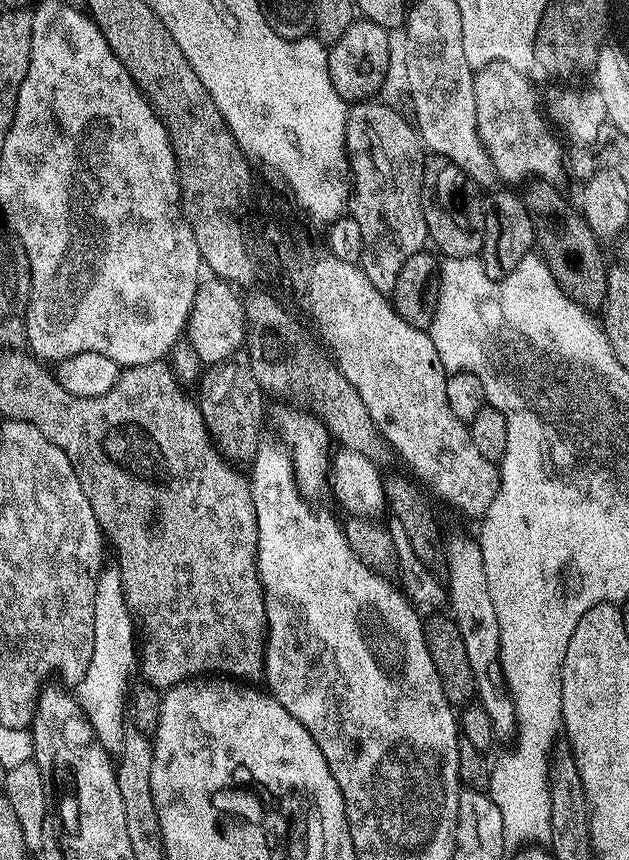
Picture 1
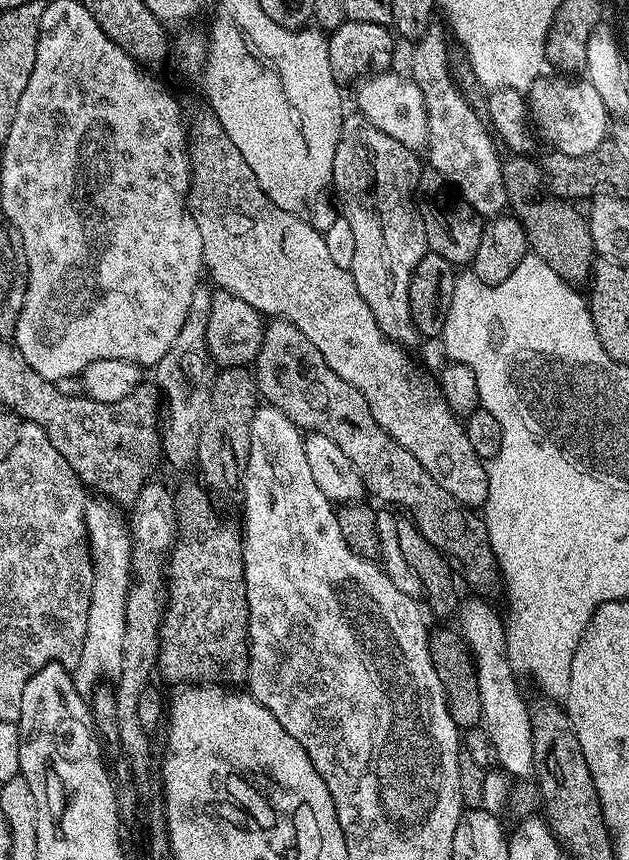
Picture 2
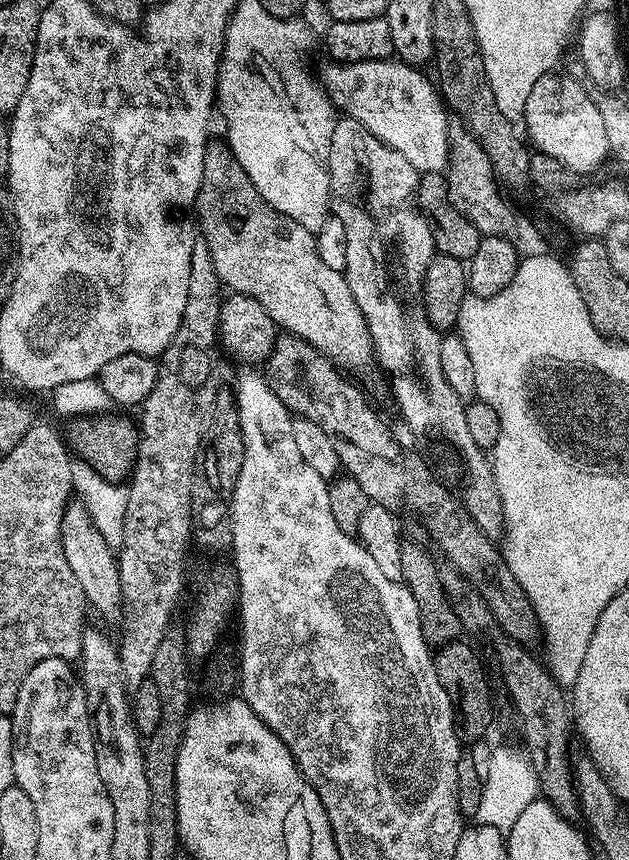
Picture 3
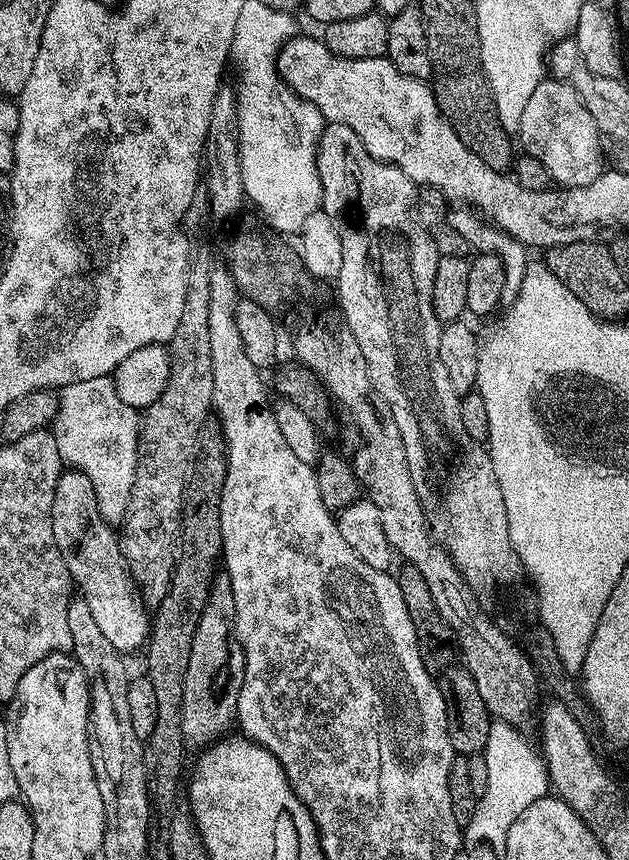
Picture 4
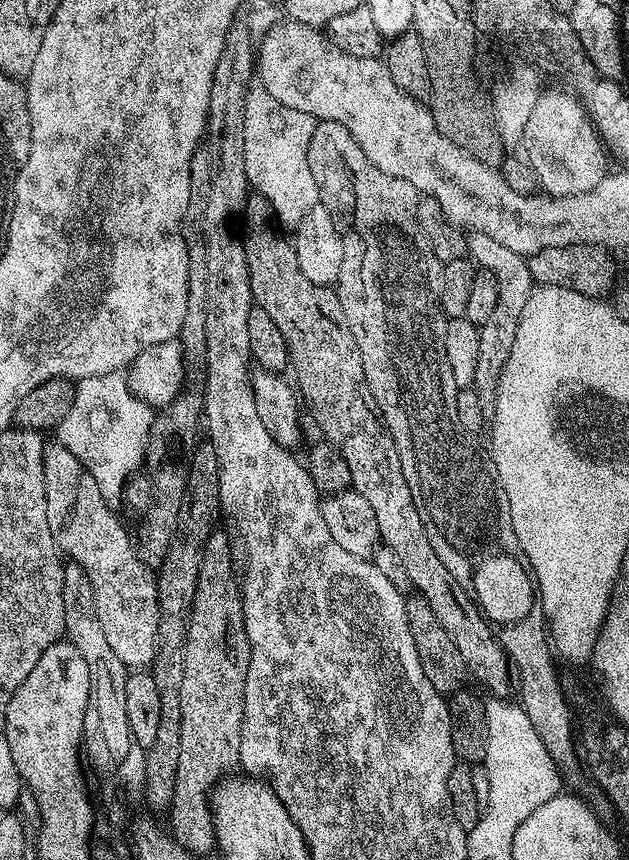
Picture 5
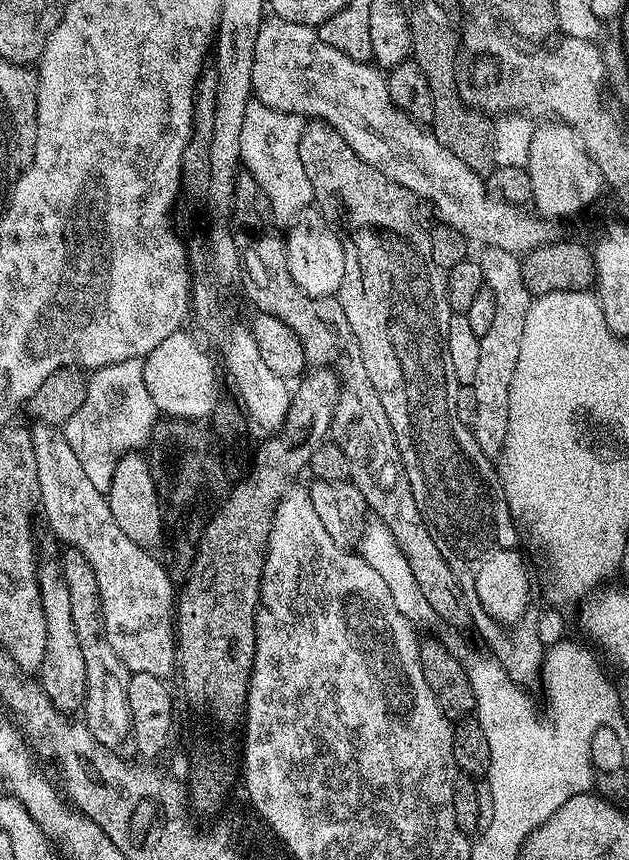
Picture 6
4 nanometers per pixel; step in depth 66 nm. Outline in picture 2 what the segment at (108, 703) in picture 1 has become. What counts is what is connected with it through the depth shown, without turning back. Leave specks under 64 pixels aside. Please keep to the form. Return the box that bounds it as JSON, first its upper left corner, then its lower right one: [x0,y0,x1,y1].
[74,498,132,694]

